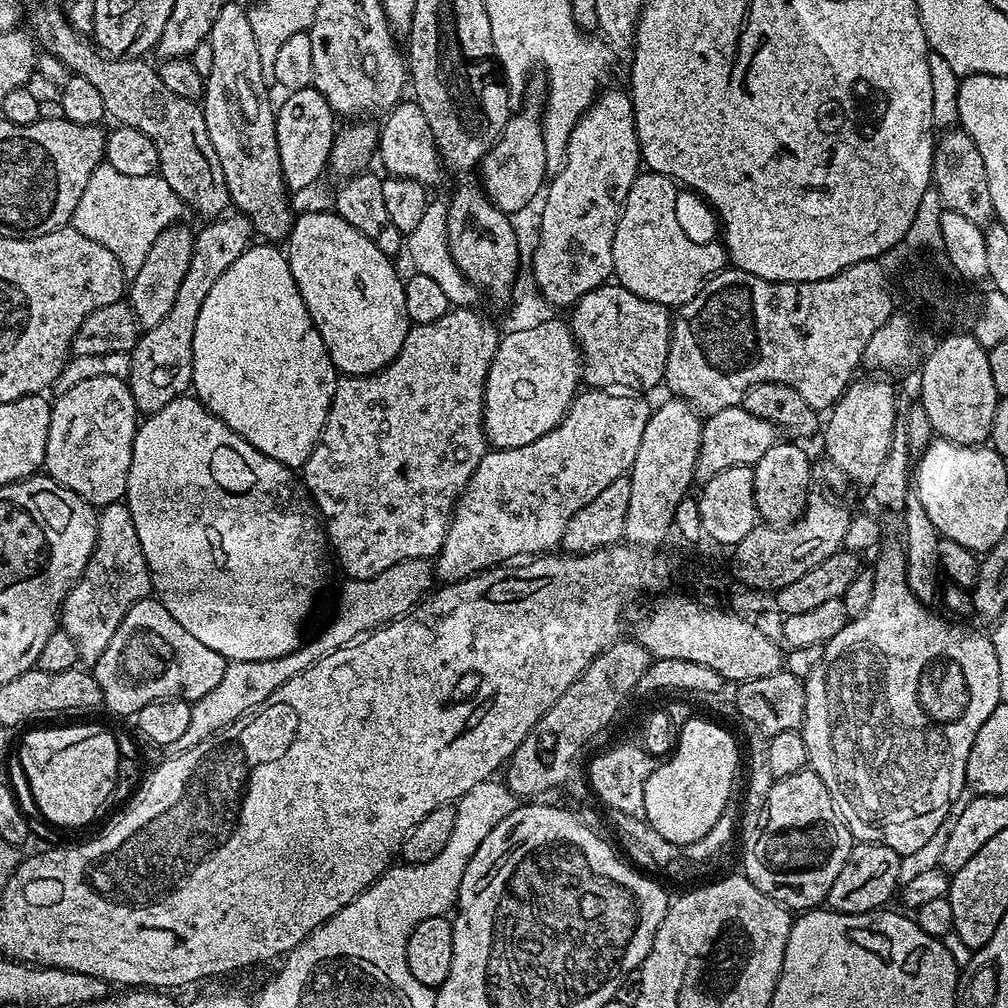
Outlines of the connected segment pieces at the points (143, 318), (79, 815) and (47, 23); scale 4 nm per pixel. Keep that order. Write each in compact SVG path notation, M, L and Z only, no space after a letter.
M184 222L172 224L158 238L154 238L154 246L150 246L150 254L146 254L146 262L142 262L142 270L131 277L126 288L126 302L132 308L141 329L147 330L158 326L170 306L174 306L174 297L178 295L178 286L182 286L182 278L186 278L186 266L190 264L192 253L193 229L188 229Z
M109 731L105 736L84 740L84 744L72 744L68 752L60 752L60 756L56 756L52 764L44 764L44 768L40 768L36 760L32 760L32 764L20 760L34 794L37 813L60 828L80 828L90 823L99 814L100 807L109 803L121 755L119 742Z
M52 4L33 6L32 28L39 47L47 55L58 58L71 75L88 79L98 89L105 113L113 116L117 125L125 124L134 130L142 130L142 134L154 142L158 150L158 174L185 206L191 211L193 208L203 218L215 218L229 211L222 165L210 142L203 110L197 101L174 94L174 90L162 83L159 71L147 64L147 59L105 55L85 33L68 21L61 9L59 12Z

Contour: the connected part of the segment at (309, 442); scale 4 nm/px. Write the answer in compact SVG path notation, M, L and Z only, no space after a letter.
M261 243L255 244L245 248L242 255L226 270L226 274L222 274L222 278L218 278L218 282L214 282L210 294L206 294L206 302L202 302L202 310L198 310L198 318L194 326L194 346L192 347L191 391L208 411L215 414L222 422L226 422L226 426L230 426L230 430L234 430L242 438L246 438L246 442L250 442L250 446L262 450L262 454L282 462L287 468L300 470L310 458L310 454L326 426L326 414L330 410L330 402L334 398L338 373L322 342L322 334L318 334L318 330L310 318L310 310L306 310L306 302L302 302L302 294L298 294L294 274L290 274L290 270L286 267L285 257L276 256L275 250L278 248L275 243L267 243L265 246Z

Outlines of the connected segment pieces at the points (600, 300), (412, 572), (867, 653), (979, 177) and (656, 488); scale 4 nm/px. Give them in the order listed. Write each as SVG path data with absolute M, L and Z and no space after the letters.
M609 282L584 294L571 309L570 315L572 318L569 318L568 325L581 350L581 379L587 387L594 390L647 392L663 383L672 337L672 314L667 305L639 298L618 282Z
M410 558L406 562L398 562L398 566L390 566L390 570L382 570L382 574L369 580L348 580L340 592L336 613L329 618L328 625L313 640L305 639L300 647L290 654L282 654L282 658L229 662L226 674L222 674L218 686L214 686L210 694L191 701L190 723L179 738L166 746L167 751L175 754L198 746L198 742L215 736L225 726L234 723L239 716L246 715L262 702L266 702L266 698L270 698L270 694L274 694L278 686L302 674L302 670L309 668L316 660L321 660L326 654L339 648L347 648L365 634L375 632L377 628L405 616L433 591L432 580L434 581L434 564L428 558Z
M885 543L879 549L880 557L872 568L874 574L874 594L871 595L870 604L862 614L851 617L834 638L830 638L824 645L822 662L814 666L814 674L810 674L804 681L806 690L806 706L804 710L804 723L802 731L808 762L811 771L822 778L826 790L836 801L842 813L846 826L851 830L857 841L869 844L885 844L901 854L907 852L920 852L936 836L940 827L945 827L950 813L953 811L952 803L960 796L960 791L966 788L966 758L970 758L970 746L974 746L974 738L978 738L978 730L982 730L982 722L994 714L994 710L1002 702L1000 699L1000 671L998 670L998 654L992 644L992 637L986 631L979 632L976 628L967 628L967 623L953 622L951 619L943 620L927 603L919 600L907 584L907 562L904 557L905 549L899 543Z
M953 126L949 132L939 133L932 149L932 184L938 190L941 202L945 208L958 210L958 214L970 218L970 222L981 226L987 225L993 219L992 199L990 198L990 182L986 178L986 162L982 162L982 153L974 146L974 138L966 134L964 129Z
M668 398L665 404L656 404L652 416L646 422L646 430L642 434L642 446L638 446L638 454L634 454L632 471L628 476L630 482L630 507L626 510L624 540L637 548L656 550L660 543L667 538L668 532L673 531L672 519L674 510L678 510L678 502L688 495L688 487L696 480L696 463L704 437L704 426L701 413L691 404L679 398Z

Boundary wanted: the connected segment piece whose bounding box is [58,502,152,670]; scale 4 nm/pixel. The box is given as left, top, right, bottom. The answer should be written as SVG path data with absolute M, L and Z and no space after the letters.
M117 502L115 504L106 504L99 509L96 518L96 545L90 554L90 560L86 562L86 570L80 575L80 580L73 586L73 588L66 594L64 605L60 608L60 619L58 621L59 627L66 634L70 634L70 638L74 638L74 646L80 655L79 663L85 669L92 669L98 662L98 658L102 658L102 650L106 650L106 646L110 644L110 638L114 638L114 630L122 622L122 618L130 610L130 606L134 606L139 600L145 599L152 592L152 575L146 566L146 558L142 554L142 542L138 542L138 530L134 530L134 518L130 518L130 510L127 503Z

